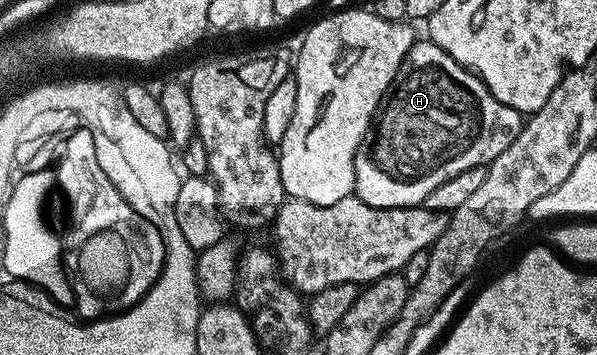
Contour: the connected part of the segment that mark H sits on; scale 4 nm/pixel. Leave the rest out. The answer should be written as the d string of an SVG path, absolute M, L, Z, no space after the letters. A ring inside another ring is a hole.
M417 41L407 54L407 59L401 65L401 69L397 73L397 77L385 102L377 112L377 118L373 124L373 130L370 132L369 138L355 155L354 194L361 201L365 201L365 205L369 205L370 207L420 206L425 201L425 197L429 197L429 193L433 193L433 189L437 189L437 185L449 181L449 177L457 177L457 173L465 173L465 169L487 167L490 165L501 153L505 153L505 149L509 149L509 145L513 145L517 133L521 133L521 129L524 126L524 112L513 109L509 105L501 105L501 101L497 101L497 97L493 97L489 93L487 86L473 72L467 71L460 63L453 61L453 57L449 57L449 53L442 51L436 43Z

